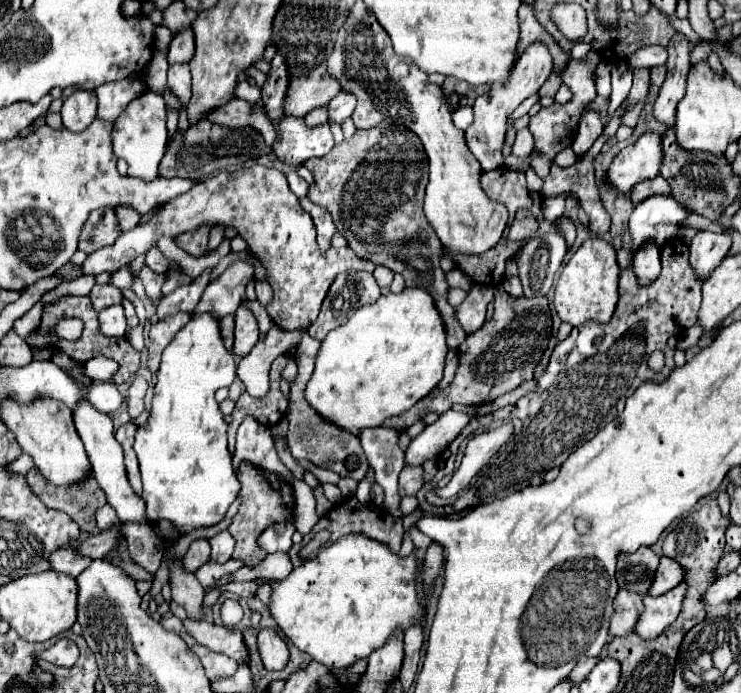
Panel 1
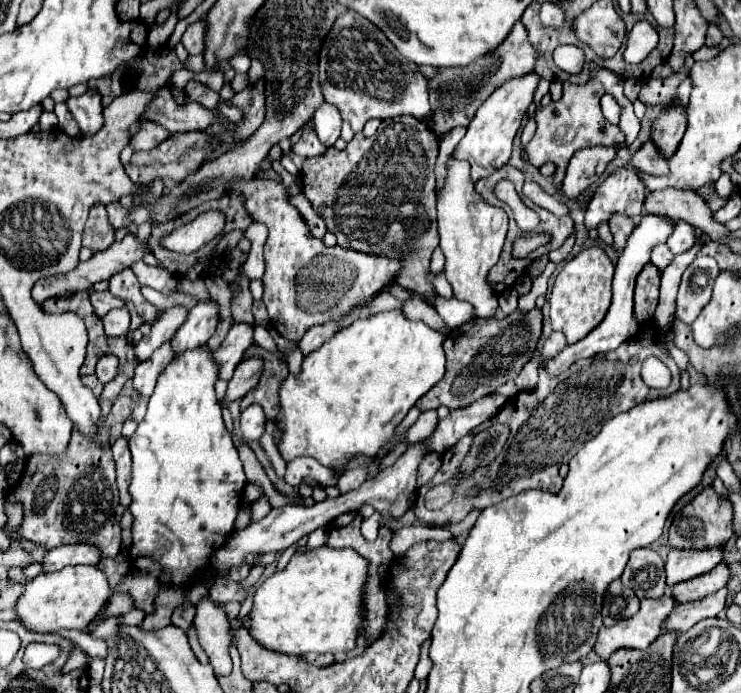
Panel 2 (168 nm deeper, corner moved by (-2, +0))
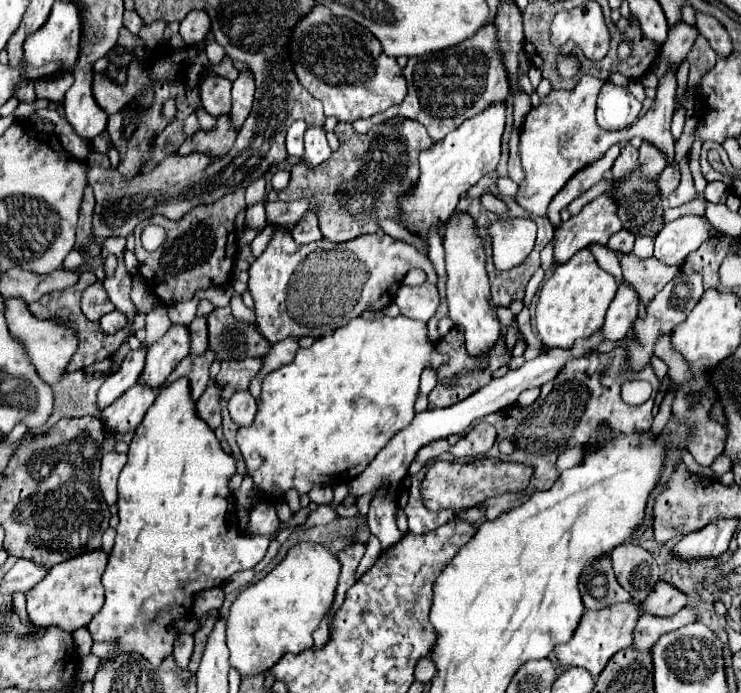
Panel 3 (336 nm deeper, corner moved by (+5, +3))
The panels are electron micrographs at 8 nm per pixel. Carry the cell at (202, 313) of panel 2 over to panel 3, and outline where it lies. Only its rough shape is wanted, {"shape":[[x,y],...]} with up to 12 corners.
{"shape":[[171,324],[149,348],[139,380],[157,388],[189,352],[189,328]]}

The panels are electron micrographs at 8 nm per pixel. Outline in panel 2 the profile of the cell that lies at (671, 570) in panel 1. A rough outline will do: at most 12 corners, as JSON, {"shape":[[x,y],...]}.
{"shape":[[724,547],[672,549],[668,587],[704,575],[724,561]]}

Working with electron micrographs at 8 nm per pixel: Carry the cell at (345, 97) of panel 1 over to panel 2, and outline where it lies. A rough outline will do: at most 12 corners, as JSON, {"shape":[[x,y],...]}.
{"shape":[[324,103],[312,117],[320,143],[340,137],[340,113]]}

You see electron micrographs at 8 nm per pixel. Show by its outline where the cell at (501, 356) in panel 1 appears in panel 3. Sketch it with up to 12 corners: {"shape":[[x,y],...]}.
{"shape":[[457,326],[435,344],[449,362],[437,370],[429,402],[457,404],[509,364],[505,336],[489,350],[489,366],[465,352]]}

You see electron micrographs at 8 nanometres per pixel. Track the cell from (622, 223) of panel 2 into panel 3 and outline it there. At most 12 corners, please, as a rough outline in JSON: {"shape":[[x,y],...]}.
{"shape":[[629,230],[615,232],[607,248],[631,252],[635,236]]}

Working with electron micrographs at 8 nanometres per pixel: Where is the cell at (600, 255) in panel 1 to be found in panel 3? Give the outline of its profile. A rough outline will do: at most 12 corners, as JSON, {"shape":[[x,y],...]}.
{"shape":[[585,248],[537,302],[537,332],[571,348],[603,326],[617,280]]}

